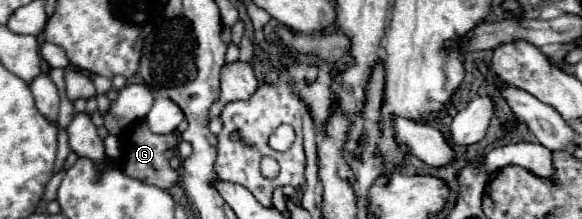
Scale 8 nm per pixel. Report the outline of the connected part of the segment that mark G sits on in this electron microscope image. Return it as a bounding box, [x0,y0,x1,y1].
[119,120,179,190]

